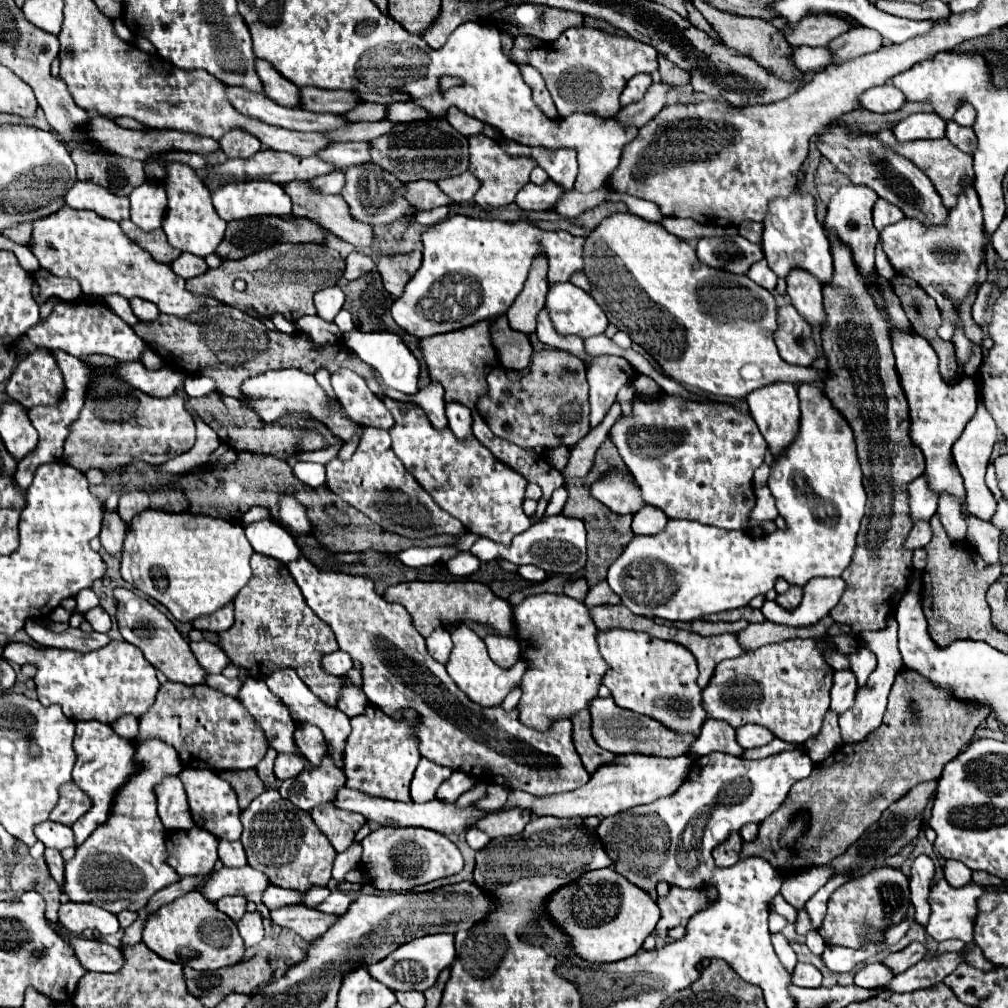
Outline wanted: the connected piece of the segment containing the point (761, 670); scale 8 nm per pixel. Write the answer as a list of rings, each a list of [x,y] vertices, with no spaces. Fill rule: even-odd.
[[[790,639],[774,645],[764,645],[760,649],[748,651],[738,659],[726,659],[718,665],[718,673],[714,673],[714,681],[702,691],[704,709],[708,717],[720,717],[730,723],[734,729],[746,723],[756,723],[774,733],[774,737],[804,745],[810,737],[816,737],[822,727],[822,719],[830,705],[830,687],[832,687],[834,669],[824,661],[824,649],[816,647],[814,639]]]

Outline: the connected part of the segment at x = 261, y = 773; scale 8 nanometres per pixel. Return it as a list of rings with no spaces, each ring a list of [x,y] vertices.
[[[270,747],[270,749],[268,749],[268,753],[266,753],[266,757],[264,757],[264,759],[258,763],[258,767],[256,767],[258,777],[264,781],[264,785],[266,785],[266,787],[276,785],[276,777],[274,777],[274,771],[272,771],[276,755],[278,755],[278,753],[276,753],[276,751]]]

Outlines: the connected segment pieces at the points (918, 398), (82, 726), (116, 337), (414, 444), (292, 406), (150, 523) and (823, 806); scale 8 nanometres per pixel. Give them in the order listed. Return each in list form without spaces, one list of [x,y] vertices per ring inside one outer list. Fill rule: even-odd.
[[[892,323],[890,339],[892,339],[892,351],[894,351],[894,359],[896,359],[896,371],[900,377],[900,385],[904,389],[904,395],[906,395],[908,407],[910,407],[910,439],[922,451],[922,455],[926,459],[928,483],[936,493],[946,491],[950,495],[956,495],[962,505],[962,497],[964,497],[962,477],[952,461],[950,449],[952,449],[954,441],[962,435],[962,429],[966,427],[970,417],[976,413],[974,379],[966,377],[964,383],[958,383],[954,387],[948,385],[938,371],[936,351],[918,333],[898,329]]]
[[[98,721],[76,723],[74,753],[76,753],[76,765],[72,771],[72,779],[94,801],[94,809],[90,809],[90,813],[86,813],[86,817],[80,817],[72,827],[74,839],[76,839],[74,845],[80,845],[94,833],[94,829],[98,825],[102,825],[108,819],[118,789],[122,785],[126,785],[134,777],[134,773],[138,773],[140,767],[134,761],[134,755],[136,755],[134,745],[128,739],[120,737],[110,725],[104,725]]]
[[[58,303],[54,307],[54,313],[46,321],[36,323],[34,327],[28,329],[26,333],[34,345],[40,349],[52,347],[52,349],[62,349],[68,355],[74,357],[84,357],[84,355],[107,355],[120,361],[138,361],[142,349],[146,347],[144,341],[132,331],[128,323],[124,323],[118,315],[114,315],[104,303],[94,303],[94,305],[64,305]]]
[[[388,397],[384,399],[384,405],[392,411],[396,421],[394,429],[390,429],[390,437],[398,459],[432,495],[432,499],[452,517],[460,519],[470,533],[478,533],[502,545],[510,545],[518,533],[532,525],[532,519],[522,511],[522,503],[526,499],[524,489],[528,485],[522,473],[498,461],[474,437],[458,441],[450,429],[436,431],[418,405],[394,401]],[[404,405],[408,405],[408,409],[400,411]]]
[[[268,369],[256,377],[246,379],[240,385],[240,393],[242,393],[242,401],[248,407],[252,407],[256,415],[266,423],[274,423],[284,415],[302,415],[324,423],[342,441],[350,441],[354,433],[358,433],[358,437],[362,437],[364,433],[364,429],[354,425],[354,421],[350,421],[334,401],[330,401],[326,391],[316,383],[314,375],[304,373],[300,369],[278,369],[278,371]]]
[[[148,509],[138,513],[128,527],[122,551],[122,577],[144,595],[162,603],[174,619],[192,623],[234,601],[236,593],[252,577],[252,553],[254,549],[238,523]]]
[[[916,671],[898,673],[882,725],[874,729],[864,741],[842,745],[824,763],[818,763],[810,777],[798,781],[788,799],[760,823],[756,841],[744,843],[740,859],[752,855],[764,857],[774,869],[784,875],[784,867],[792,859],[806,861],[806,865],[826,865],[854,845],[862,833],[878,821],[878,817],[914,785],[938,779],[948,761],[972,739],[976,727],[990,715],[988,707],[978,707],[958,701],[948,689],[934,687]],[[806,813],[810,827],[792,847],[782,847],[780,837],[790,827],[796,815]]]

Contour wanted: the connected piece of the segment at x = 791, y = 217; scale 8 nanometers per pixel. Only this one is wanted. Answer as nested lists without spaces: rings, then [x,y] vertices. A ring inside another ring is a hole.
[[[794,191],[788,199],[774,199],[766,213],[764,237],[762,237],[764,257],[768,259],[770,269],[778,277],[786,277],[792,269],[804,269],[812,273],[822,285],[832,281],[832,255],[828,237],[822,231],[820,221],[814,211],[814,197],[808,193]]]

